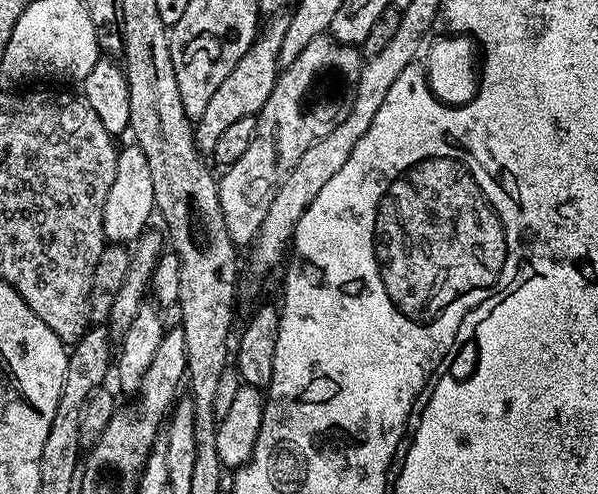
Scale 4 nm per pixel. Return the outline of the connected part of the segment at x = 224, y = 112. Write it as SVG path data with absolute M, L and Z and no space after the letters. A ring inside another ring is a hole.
M278 16L270 27L263 29L254 43L236 60L236 68L228 72L228 76L216 88L216 93L208 100L204 108L204 116L194 122L194 143L203 156L213 155L220 136L236 120L244 120L244 116L256 116L268 104L268 96L272 96L272 88L280 73L280 44L284 44L284 32L288 32L289 17Z

